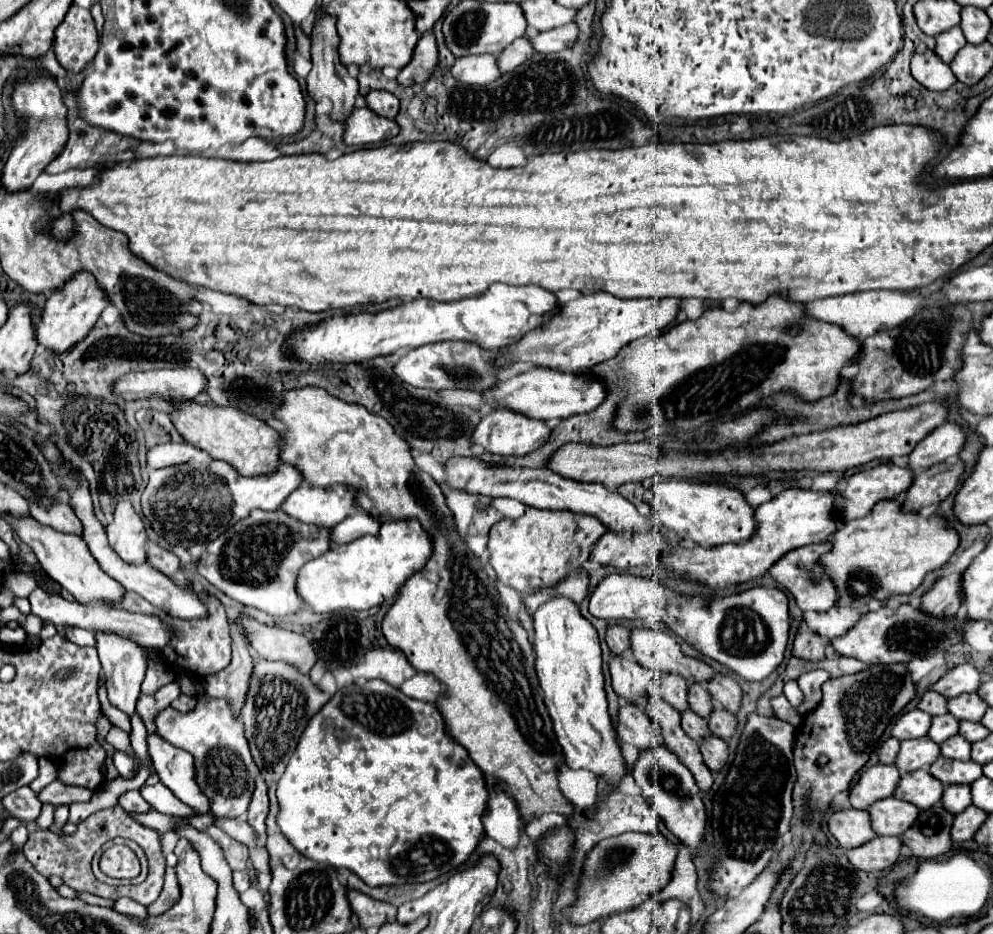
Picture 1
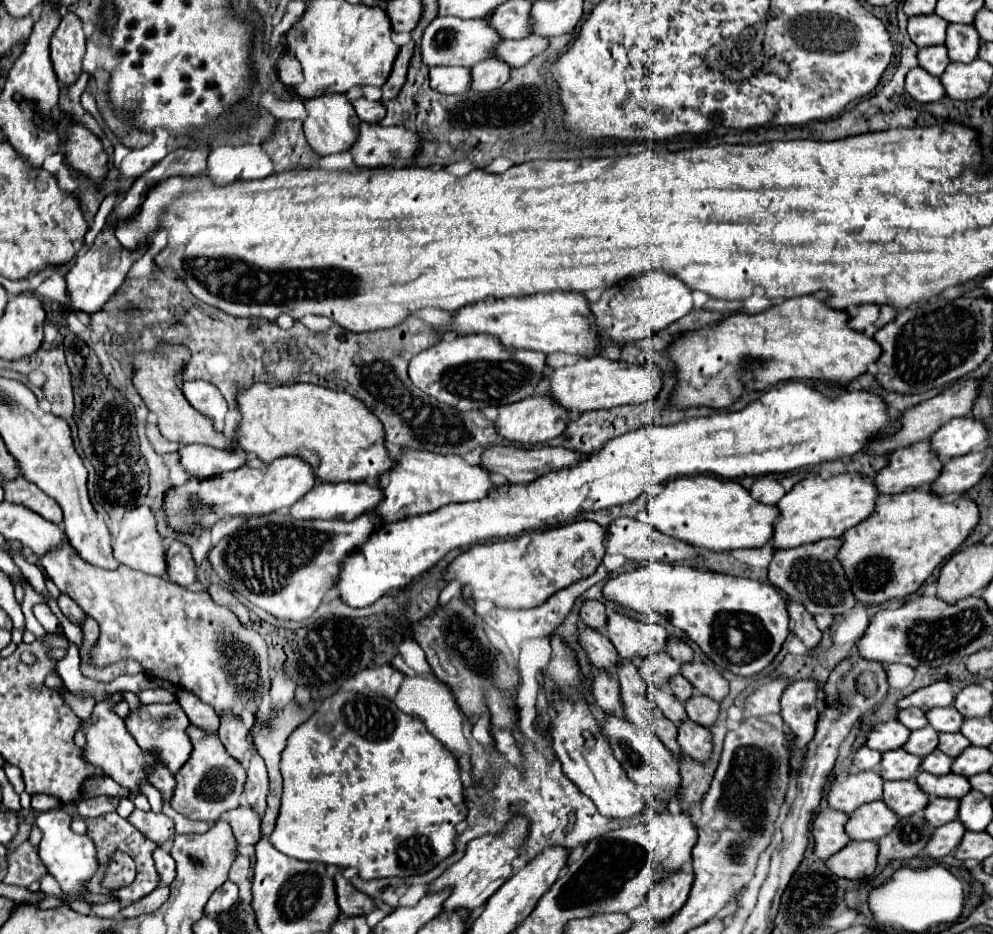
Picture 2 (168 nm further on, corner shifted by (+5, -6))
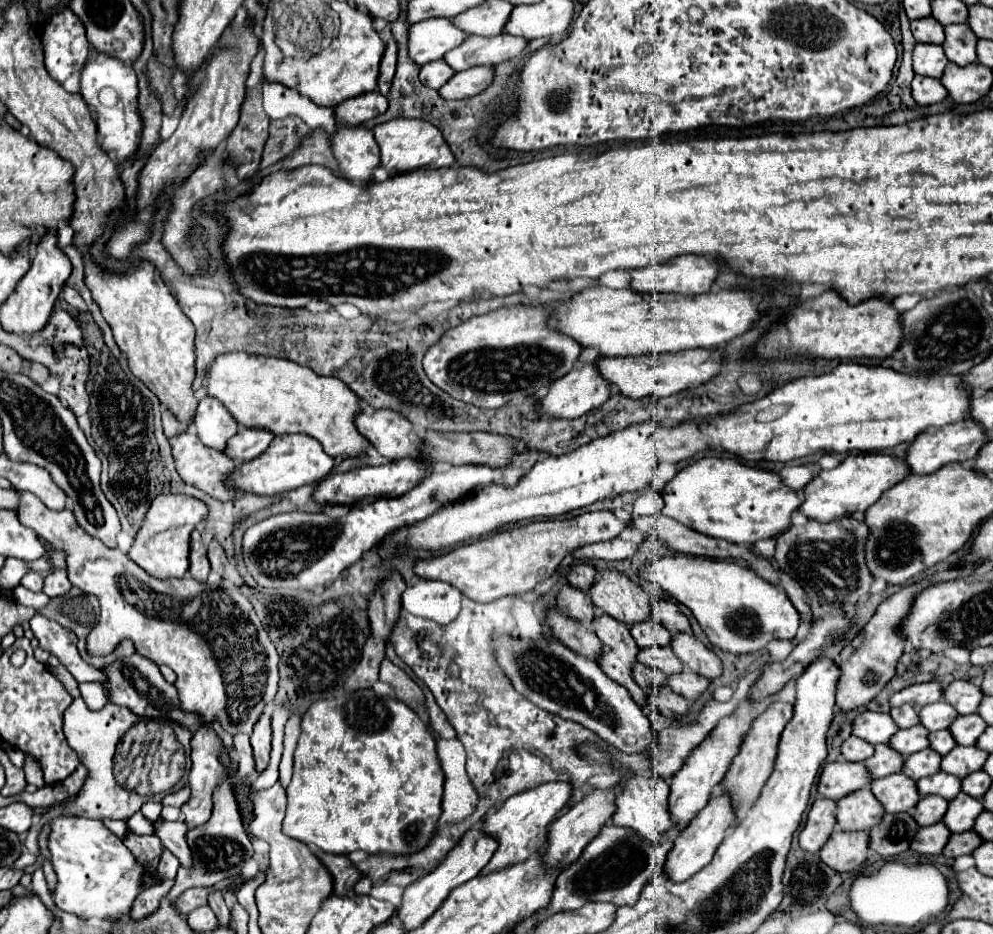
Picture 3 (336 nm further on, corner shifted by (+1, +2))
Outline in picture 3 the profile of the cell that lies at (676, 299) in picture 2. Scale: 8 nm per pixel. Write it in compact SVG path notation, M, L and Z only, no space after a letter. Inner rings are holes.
M679 255L659 265L649 265L631 271L631 289L641 295L653 293L687 293L687 295L701 295L707 293L711 283L717 277L717 267L711 265L701 255Z

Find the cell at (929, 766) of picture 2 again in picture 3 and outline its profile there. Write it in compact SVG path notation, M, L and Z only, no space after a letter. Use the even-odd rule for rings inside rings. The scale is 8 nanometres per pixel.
M929 747L919 753L913 753L905 761L905 769L903 769L903 773L915 781L919 781L921 777L927 777L927 775L935 775L939 771L941 771L941 755L933 753L933 749L929 749Z

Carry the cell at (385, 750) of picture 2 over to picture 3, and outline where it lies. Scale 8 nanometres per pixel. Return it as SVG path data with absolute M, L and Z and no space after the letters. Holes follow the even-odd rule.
M359 689L359 691L347 691L341 697L335 699L319 699L315 701L307 713L303 715L301 723L301 735L297 741L295 749L295 763L293 763L293 777L287 787L289 797L287 797L287 815L283 821L283 833L287 837L293 837L301 843L315 845L317 849L325 853L341 853L347 855L355 849L365 851L367 855L381 855L381 853L391 853L391 855L409 855L425 849L425 845L433 839L437 831L437 821L441 819L441 797L443 797L443 769L441 761L437 755L437 745L433 735L429 733L429 725L405 703L397 701L391 695L377 695L373 689Z

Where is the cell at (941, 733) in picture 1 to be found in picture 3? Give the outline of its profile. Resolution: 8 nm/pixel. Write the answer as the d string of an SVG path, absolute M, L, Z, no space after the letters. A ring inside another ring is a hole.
M921 723L915 727L909 727L909 729L899 729L897 735L891 737L889 745L903 755L913 755L913 753L929 747L929 731Z

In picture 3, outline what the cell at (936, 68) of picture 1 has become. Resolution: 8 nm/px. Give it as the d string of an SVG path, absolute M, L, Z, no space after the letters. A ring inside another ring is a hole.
M915 75L915 77L913 77L913 83L911 83L911 89L913 89L913 99L915 99L919 105L941 103L941 101L947 97L947 89L945 89L945 87L941 85L941 81L935 79L935 77Z

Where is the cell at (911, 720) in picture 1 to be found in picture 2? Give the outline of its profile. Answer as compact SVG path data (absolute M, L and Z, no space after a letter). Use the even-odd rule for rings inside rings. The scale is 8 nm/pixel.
M885 721L885 723L873 723L865 731L867 739L865 745L875 751L891 751L899 749L909 739L909 729L905 729L899 721Z

